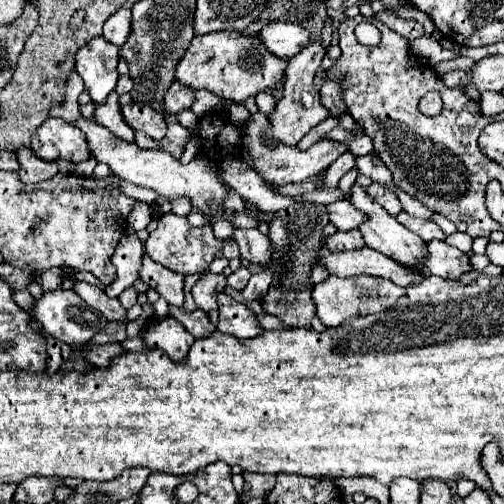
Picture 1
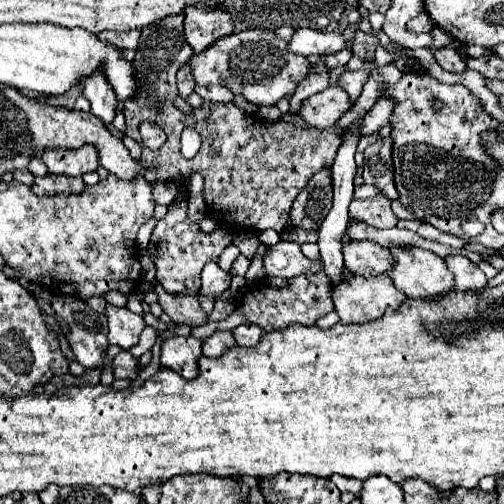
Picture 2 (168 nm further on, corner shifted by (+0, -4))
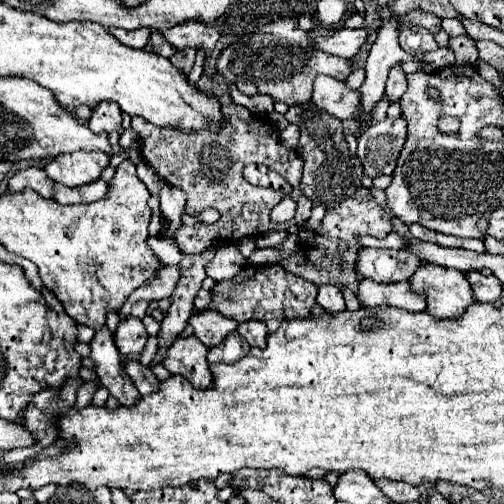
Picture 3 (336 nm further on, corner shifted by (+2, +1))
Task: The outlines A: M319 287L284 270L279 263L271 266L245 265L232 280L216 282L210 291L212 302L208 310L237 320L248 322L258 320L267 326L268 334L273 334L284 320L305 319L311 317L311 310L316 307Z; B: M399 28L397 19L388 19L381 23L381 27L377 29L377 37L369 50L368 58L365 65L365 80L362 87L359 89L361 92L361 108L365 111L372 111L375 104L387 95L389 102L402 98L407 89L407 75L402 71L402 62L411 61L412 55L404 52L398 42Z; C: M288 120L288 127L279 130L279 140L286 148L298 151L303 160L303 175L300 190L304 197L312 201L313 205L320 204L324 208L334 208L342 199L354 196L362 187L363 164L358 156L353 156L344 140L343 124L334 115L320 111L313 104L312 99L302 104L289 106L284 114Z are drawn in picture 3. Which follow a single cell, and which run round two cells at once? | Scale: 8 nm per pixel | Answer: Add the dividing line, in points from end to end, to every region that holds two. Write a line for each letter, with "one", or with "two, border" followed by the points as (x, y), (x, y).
A: one
B: two, border (401, 62), (395, 63), (387, 72), (384, 84), (385, 93)
C: two, border (289, 124), (293, 123), (298, 129), (296, 149)

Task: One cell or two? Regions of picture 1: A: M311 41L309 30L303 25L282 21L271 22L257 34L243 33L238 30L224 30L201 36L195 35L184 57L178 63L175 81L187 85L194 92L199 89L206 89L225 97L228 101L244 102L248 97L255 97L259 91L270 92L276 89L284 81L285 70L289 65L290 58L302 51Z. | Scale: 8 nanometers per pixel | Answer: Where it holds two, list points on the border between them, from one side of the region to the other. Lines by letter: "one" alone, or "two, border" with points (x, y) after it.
A: two, border (257, 34), (261, 42), (273, 54), (288, 60)

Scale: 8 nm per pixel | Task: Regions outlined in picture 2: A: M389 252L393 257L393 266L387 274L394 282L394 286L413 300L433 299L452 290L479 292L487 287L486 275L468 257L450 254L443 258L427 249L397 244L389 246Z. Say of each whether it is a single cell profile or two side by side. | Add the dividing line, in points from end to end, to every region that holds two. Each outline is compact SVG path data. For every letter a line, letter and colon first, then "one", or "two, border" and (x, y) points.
A: two, border (444, 258), (447, 269), (453, 277), (453, 289)

